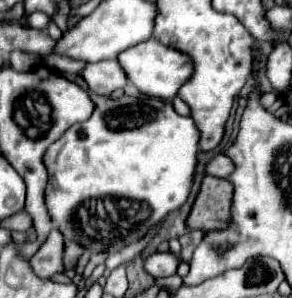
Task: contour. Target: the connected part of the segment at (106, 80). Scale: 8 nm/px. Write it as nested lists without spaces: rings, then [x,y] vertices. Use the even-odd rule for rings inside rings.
[[[103,60],[95,64],[85,64],[85,68],[79,74],[91,92],[95,94],[111,94],[117,88],[123,88],[127,84],[127,78],[117,64],[117,60]]]

